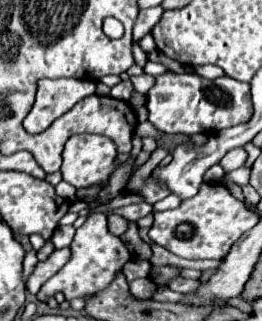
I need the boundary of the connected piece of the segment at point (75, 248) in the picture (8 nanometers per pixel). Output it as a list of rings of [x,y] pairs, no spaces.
[[[91,213],[87,217],[87,221],[76,229],[73,241],[70,245],[71,259],[69,263],[55,273],[37,293],[37,297],[41,301],[47,301],[49,295],[55,295],[57,291],[61,291],[65,295],[65,299],[73,299],[73,297],[85,297],[85,295],[93,295],[95,291],[105,289],[117,271],[123,269],[123,265],[131,259],[129,251],[125,249],[125,245],[121,243],[121,239],[117,235],[113,235],[109,231],[109,221],[105,213]]]

